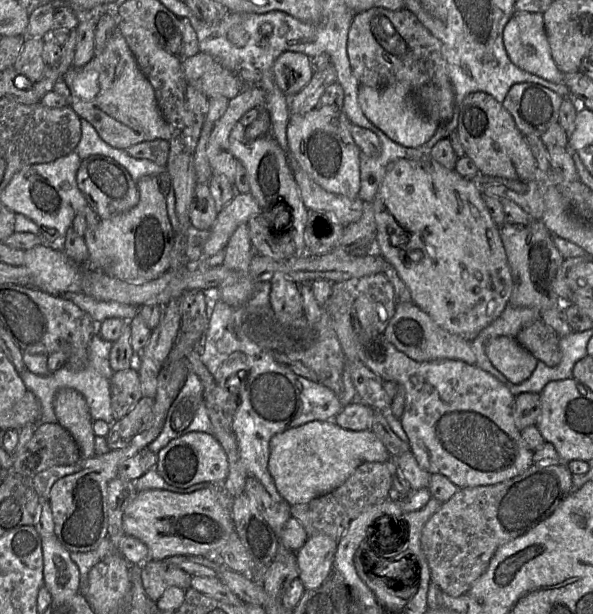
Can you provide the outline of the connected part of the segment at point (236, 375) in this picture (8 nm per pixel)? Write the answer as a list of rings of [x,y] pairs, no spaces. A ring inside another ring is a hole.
[[[214,294],[209,295],[206,309],[209,325],[204,342],[202,343],[202,351],[200,353],[201,361],[214,377],[216,384],[235,394],[238,398],[238,409],[234,416],[232,427],[238,441],[240,457],[248,472],[248,477],[257,478],[275,502],[286,502],[276,489],[274,479],[268,469],[271,438],[287,429],[295,428],[311,421],[334,419],[344,407],[337,395],[330,388],[319,382],[308,380],[290,369],[281,366],[275,361],[272,351],[266,351],[260,348],[242,332],[241,323],[243,321],[243,314],[246,313],[245,306],[236,309],[234,315],[232,315],[233,308],[219,299],[216,312],[216,305],[213,308],[214,298],[216,298]],[[218,340],[223,340],[227,343],[228,349],[226,353],[218,352],[216,348]]]

